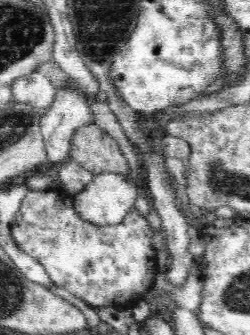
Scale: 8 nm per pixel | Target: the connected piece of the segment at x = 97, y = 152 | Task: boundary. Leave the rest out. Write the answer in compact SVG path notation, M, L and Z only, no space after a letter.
M94 123L83 125L71 139L72 159L93 176L113 173L127 178L130 167L117 141Z

